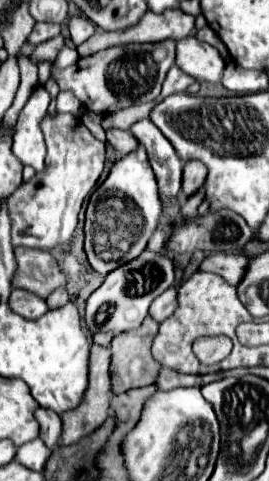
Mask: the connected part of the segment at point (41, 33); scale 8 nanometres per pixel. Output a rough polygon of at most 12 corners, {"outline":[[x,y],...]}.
{"outline":[[37,22],[29,42],[37,46],[61,32],[59,24]]}

